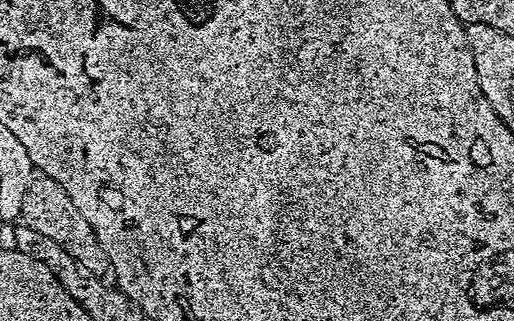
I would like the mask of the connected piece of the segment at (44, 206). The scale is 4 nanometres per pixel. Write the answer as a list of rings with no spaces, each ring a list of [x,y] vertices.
[[[45,177],[35,178],[34,184],[28,189],[28,197],[24,197],[22,219],[25,226],[36,229],[44,233],[44,237],[56,241],[56,245],[60,245],[60,249],[68,253],[68,257],[75,259],[89,274],[101,276],[107,274],[110,262],[104,253],[104,245],[100,245],[92,225],[84,221],[80,209],[72,205],[72,197],[68,197],[68,193],[64,193],[64,189],[56,185],[56,181]]]

